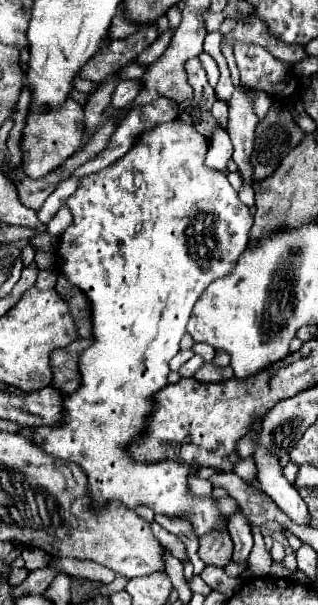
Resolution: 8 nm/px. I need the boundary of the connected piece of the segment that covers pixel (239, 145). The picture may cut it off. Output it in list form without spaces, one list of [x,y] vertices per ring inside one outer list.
[[[242,86],[242,90],[234,90],[232,100],[228,102],[230,122],[228,122],[228,134],[234,144],[234,162],[238,166],[238,172],[244,182],[254,184],[254,170],[250,164],[250,156],[254,152],[254,140],[256,140],[256,124],[258,118],[252,112],[252,100],[248,98],[248,88]]]

